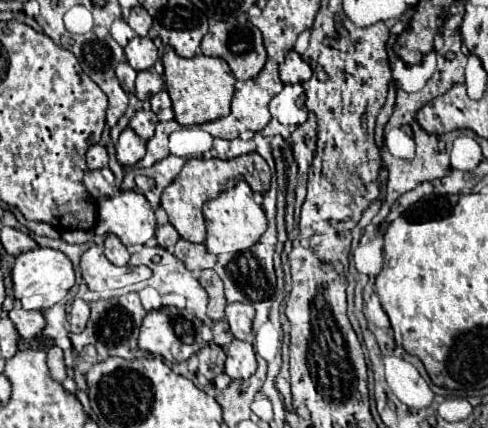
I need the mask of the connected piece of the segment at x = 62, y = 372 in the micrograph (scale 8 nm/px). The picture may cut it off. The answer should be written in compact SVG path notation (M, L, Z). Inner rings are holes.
M59 346L49 348L47 352L47 366L51 372L51 378L57 382L63 382L67 378L67 370L65 370L65 362L63 362L63 350Z

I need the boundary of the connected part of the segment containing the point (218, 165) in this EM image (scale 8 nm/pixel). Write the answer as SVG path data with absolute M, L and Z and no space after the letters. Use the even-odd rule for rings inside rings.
M257 152L243 154L243 156L237 156L231 160L221 160L221 158L209 158L209 160L191 158L191 160L187 160L183 170L179 172L179 176L161 194L161 206L165 208L169 222L175 226L179 236L189 240L189 242L203 242L205 234L207 234L205 220L201 214L203 204L211 198L217 198L221 192L231 190L239 178L249 182L253 192L265 194L269 190L271 172L269 172L267 162Z

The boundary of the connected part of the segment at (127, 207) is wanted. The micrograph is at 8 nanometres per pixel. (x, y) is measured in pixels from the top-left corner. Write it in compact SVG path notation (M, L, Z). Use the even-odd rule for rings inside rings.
M121 190L97 200L95 234L117 234L129 248L143 246L157 230L155 214L147 198L133 190Z

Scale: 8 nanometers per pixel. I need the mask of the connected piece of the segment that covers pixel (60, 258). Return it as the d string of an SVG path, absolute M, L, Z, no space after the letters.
M33 248L29 252L23 252L15 258L13 266L13 290L15 298L21 300L25 310L47 310L59 300L65 298L69 288L75 284L75 272L71 260L61 252L53 248Z

